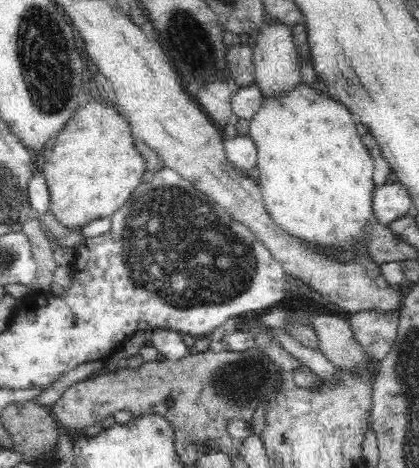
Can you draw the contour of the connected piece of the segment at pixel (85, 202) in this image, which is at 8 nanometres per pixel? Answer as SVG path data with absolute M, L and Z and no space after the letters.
M90 100L84 104L84 108L78 107L52 142L54 146L46 151L46 157L43 158L43 175L50 193L49 210L70 231L82 228L94 219L112 216L130 198L147 169L144 157L135 147L135 137L129 122L123 113L118 114L112 104Z

